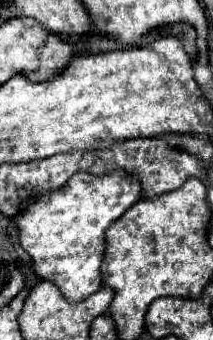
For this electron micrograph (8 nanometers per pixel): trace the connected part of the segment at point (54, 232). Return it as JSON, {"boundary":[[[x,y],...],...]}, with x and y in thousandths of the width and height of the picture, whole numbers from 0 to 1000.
{"boundary":[[[535,497],[488,515],[432,515],[404,503],[347,509],[310,538],[310,556],[282,550],[263,562],[235,562],[235,574],[197,574],[169,597],[85,626],[94,715],[150,756],[169,809],[188,809],[197,821],[244,821],[329,885],[385,885],[441,856],[460,856],[479,844],[469,779],[498,744],[498,679],[545,644],[563,644],[592,615],[610,615],[657,585],[667,532],[648,526],[648,515],[601,509],[592,497]]]}

